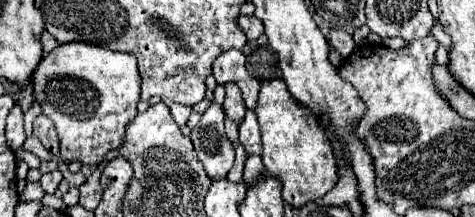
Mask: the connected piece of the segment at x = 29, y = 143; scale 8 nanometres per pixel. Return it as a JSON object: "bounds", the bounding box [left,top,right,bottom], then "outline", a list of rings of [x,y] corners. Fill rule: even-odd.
{"bounds":[23,135,66,163],"outline":[[[33,135],[26,138],[23,144],[23,148],[27,151],[30,151],[36,154],[36,156],[38,156],[38,158],[40,158],[41,161],[52,161],[53,160],[57,163],[66,162],[66,160],[64,160],[64,158],[62,158],[62,156],[59,153],[52,154],[48,152],[44,148],[44,146],[41,144],[41,142],[38,140],[38,138],[36,138]]]}

